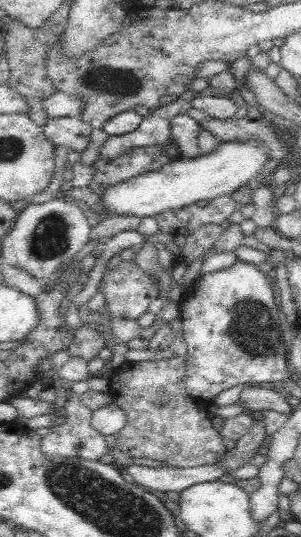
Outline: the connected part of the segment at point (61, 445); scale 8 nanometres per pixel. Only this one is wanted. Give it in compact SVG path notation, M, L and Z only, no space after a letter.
M71 391L72 397L64 408L67 420L64 424L55 425L50 433L46 434L41 443L41 452L49 458L87 459L97 462L102 456L108 454L108 446L104 436L97 432L90 423L92 410L80 401L80 395Z

